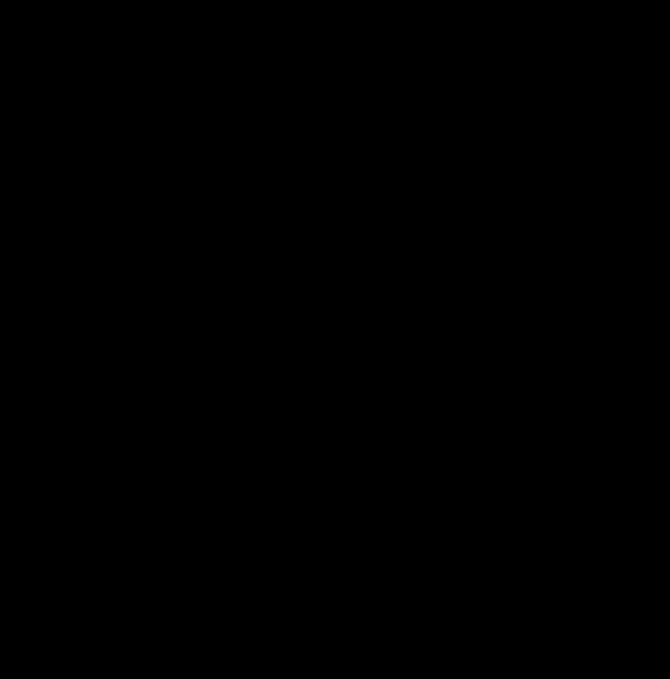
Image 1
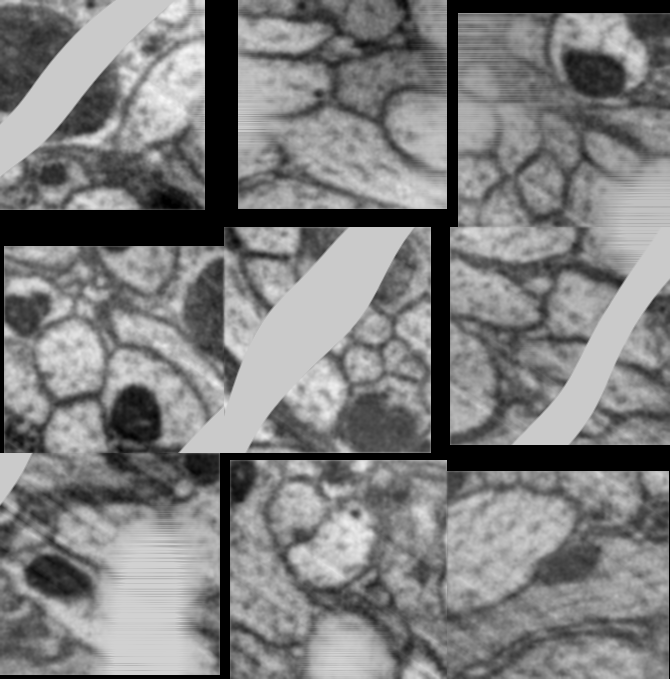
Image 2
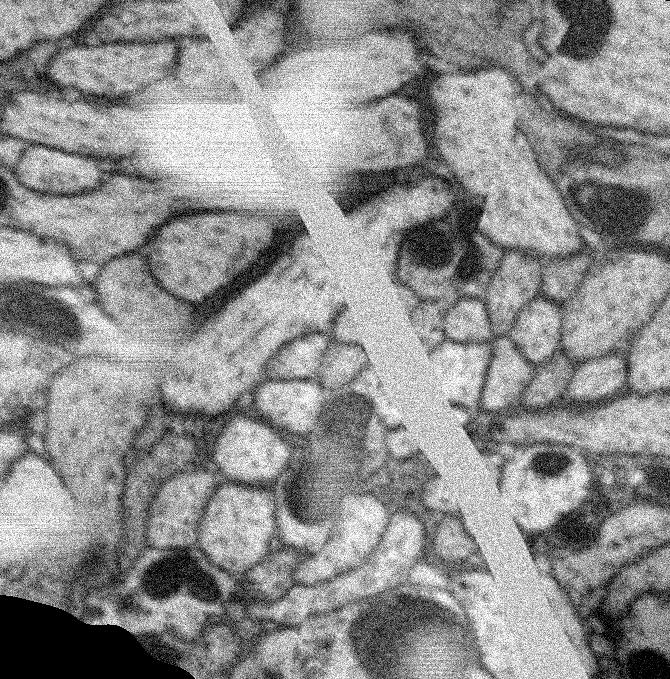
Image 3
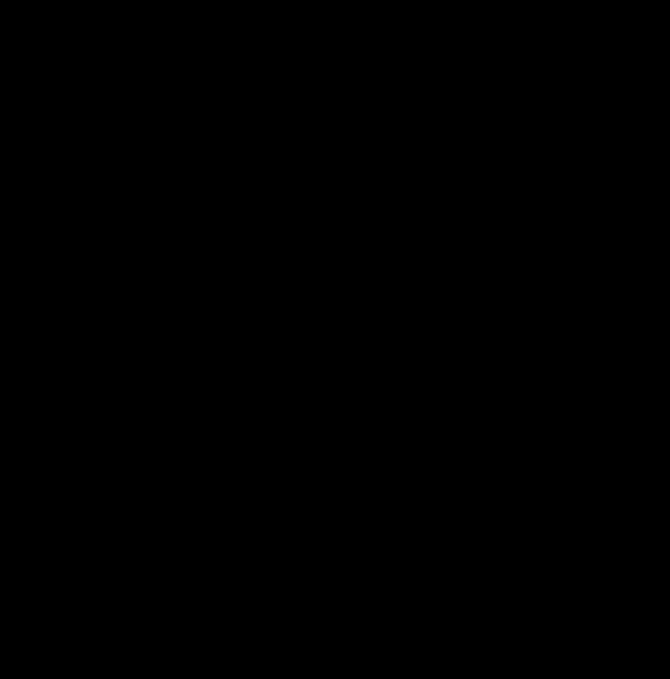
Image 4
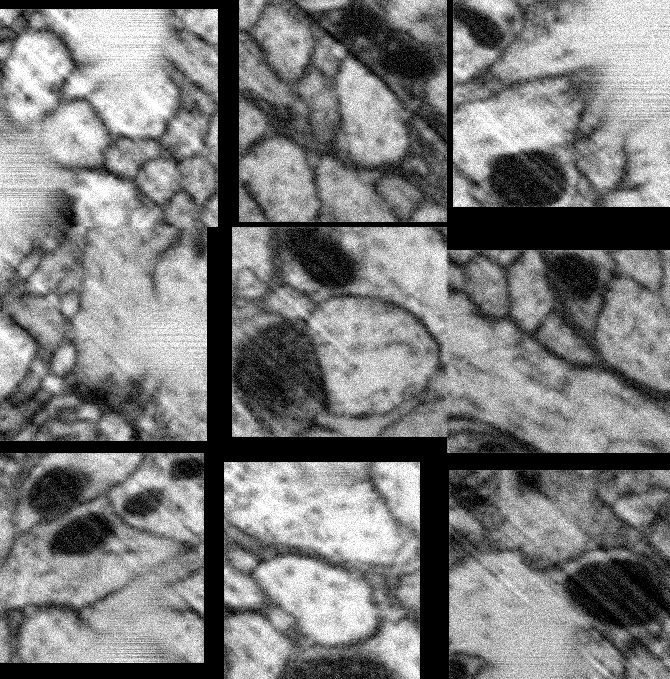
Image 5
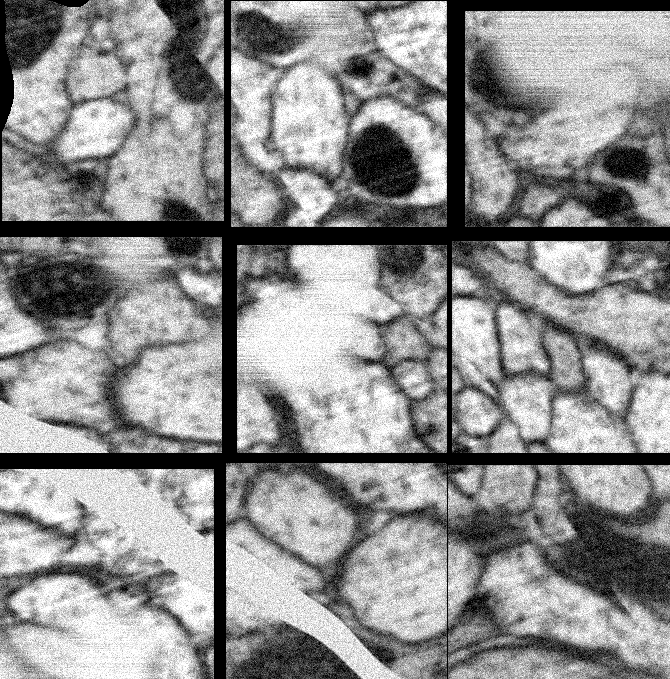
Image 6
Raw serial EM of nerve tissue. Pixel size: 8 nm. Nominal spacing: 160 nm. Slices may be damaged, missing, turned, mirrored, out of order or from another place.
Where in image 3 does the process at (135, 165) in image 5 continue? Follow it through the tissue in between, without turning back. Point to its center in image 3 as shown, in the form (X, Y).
(341, 362)

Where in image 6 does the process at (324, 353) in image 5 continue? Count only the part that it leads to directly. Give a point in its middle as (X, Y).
(411, 581)

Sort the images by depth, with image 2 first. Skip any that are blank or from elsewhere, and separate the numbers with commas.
2, 3, 6, 5

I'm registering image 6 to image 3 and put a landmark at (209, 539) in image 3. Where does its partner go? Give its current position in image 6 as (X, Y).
(288, 79)

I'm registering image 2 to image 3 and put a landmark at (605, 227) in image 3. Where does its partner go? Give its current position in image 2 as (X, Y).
(576, 550)

